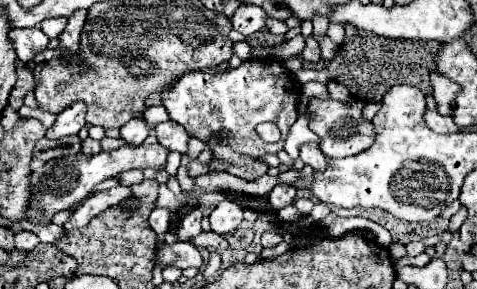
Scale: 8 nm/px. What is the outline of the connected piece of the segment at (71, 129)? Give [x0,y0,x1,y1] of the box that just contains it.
[46,100,86,138]

